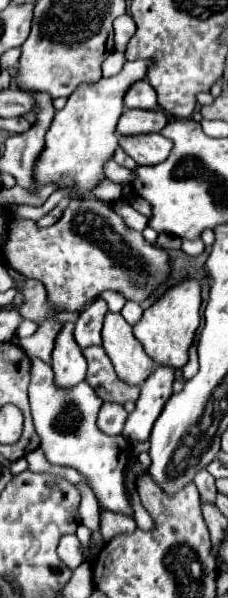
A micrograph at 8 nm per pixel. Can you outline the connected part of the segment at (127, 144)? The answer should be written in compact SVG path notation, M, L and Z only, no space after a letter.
M160 133L120 135L120 147L138 165L156 165L168 157L168 153L172 149L172 141L168 141Z

